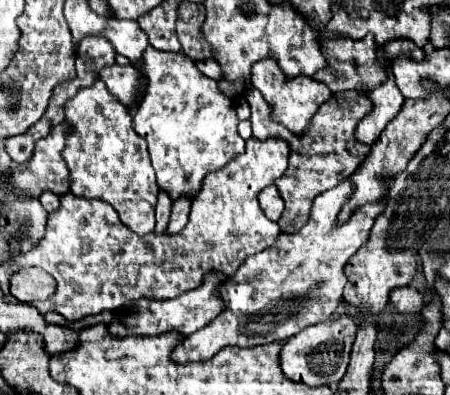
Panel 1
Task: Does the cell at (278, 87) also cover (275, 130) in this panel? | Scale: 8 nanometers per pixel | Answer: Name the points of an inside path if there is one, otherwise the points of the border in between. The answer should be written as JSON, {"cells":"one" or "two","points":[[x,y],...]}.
{"cells":"two","points":[[253,87],[261,92],[264,100],[270,105],[270,116],[276,124],[286,127],[296,136],[303,134]]}

